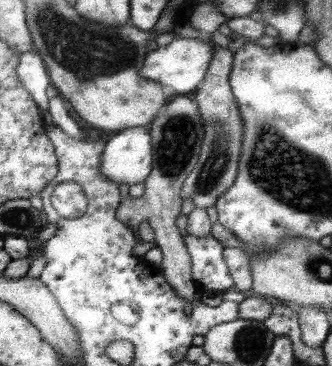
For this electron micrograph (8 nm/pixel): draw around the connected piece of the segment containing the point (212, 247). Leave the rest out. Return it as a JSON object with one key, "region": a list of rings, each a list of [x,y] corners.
{"region":[[[179,215],[177,228],[183,237],[185,248],[190,257],[190,277],[199,291],[216,291],[223,293],[233,286],[227,266],[223,264],[221,250],[223,246],[210,234],[203,238],[189,236],[186,233],[186,216]]]}

